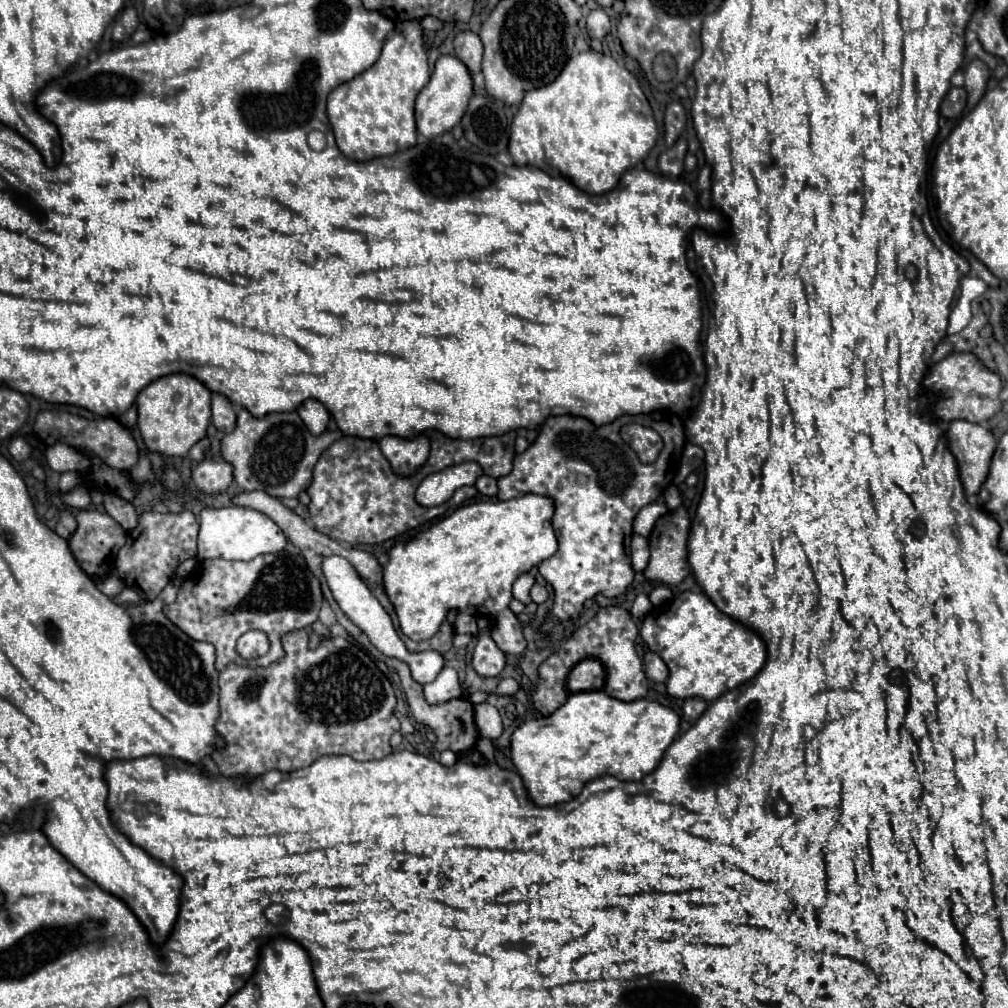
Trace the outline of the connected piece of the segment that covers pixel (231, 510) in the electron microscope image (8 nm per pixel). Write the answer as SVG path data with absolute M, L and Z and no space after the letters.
M221 507L221 509L203 509L199 513L199 561L221 557L221 559L235 559L235 561L251 561L263 553L279 553L283 551L287 539L283 531L277 527L273 519L263 515L261 511L249 507Z

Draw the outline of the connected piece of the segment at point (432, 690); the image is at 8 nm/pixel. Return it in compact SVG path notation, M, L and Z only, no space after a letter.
M443 667L443 671L437 675L435 681L423 685L423 693L429 705L447 703L455 697L461 697L461 683L457 671L453 667Z

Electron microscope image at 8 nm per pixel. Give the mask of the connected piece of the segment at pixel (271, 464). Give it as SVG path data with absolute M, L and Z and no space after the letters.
M239 409L237 413L237 425L231 433L227 433L221 439L221 455L225 461L233 465L235 483L241 491L265 491L277 499L281 497L297 497L301 491L305 491L311 483L313 465L317 463L319 455L341 437L341 431L325 431L321 437L313 437L309 429L305 429L305 423L299 421L299 415L295 411L291 413L271 413L265 417L253 417L247 409Z

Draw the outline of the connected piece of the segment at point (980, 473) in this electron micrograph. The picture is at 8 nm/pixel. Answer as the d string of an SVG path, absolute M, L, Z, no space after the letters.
M957 419L949 425L947 439L951 453L959 463L965 493L967 495L979 493L983 481L989 475L991 457L997 447L993 433L977 423Z

